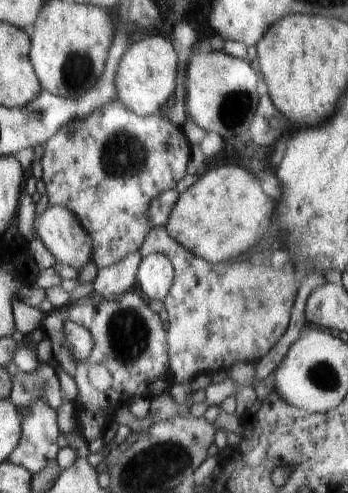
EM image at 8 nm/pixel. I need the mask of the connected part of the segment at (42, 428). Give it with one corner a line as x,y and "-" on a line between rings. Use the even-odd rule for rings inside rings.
36,400
28,409
23,409
22,438
17,450
7,462
22,465
32,474
57,464
56,438
60,436
56,426
56,409
50,408
44,400

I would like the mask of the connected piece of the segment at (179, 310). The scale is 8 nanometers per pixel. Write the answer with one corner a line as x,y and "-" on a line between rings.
164,227
153,228
149,232
140,256
148,256
154,252
166,256
173,264
175,272
174,284
163,300
168,313
168,322
165,326
166,342
174,383
179,382
186,386
188,380
194,378
196,374
210,372
221,376
236,362
255,363
264,358
284,336
290,324
292,297
297,291
292,258
284,262
284,258
278,260
276,256
275,261
268,260
266,264
252,264
248,260
238,264
206,262
194,256
192,252
188,252
186,248
182,248
176,240
172,240

